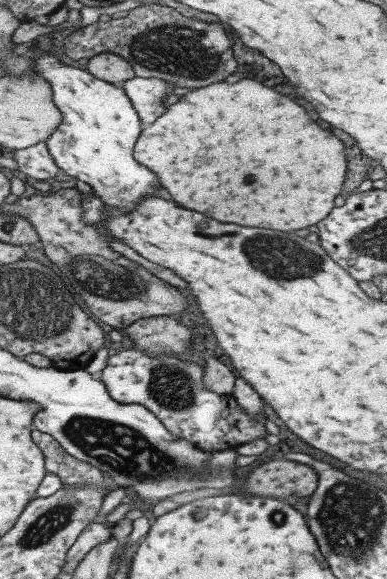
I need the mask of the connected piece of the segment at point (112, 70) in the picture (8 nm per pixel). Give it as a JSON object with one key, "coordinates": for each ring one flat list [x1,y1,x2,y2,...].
{"coordinates":[[113,52,97,54,88,61,87,71,98,79,110,81,112,84,123,84,127,80,135,78,136,71,128,60]]}

